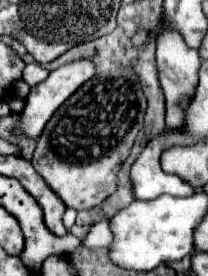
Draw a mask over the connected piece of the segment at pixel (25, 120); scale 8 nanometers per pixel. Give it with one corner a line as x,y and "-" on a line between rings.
77,59
77,61
73,61
73,63
65,63
65,65
61,65
59,69
51,71
49,77
47,77
43,83
31,87
31,93
29,93
29,97
27,97
27,101
25,101
25,107
23,107
23,111
19,113
21,123
19,123
17,131
19,131
19,133
25,133
27,137
37,139
37,137
41,135
43,127
47,125
47,121
51,119
51,115
53,115
53,113
65,103
65,99
69,99
85,81
89,81
89,79
95,75
95,71
97,71
97,69
93,67
93,61
89,61
89,59

